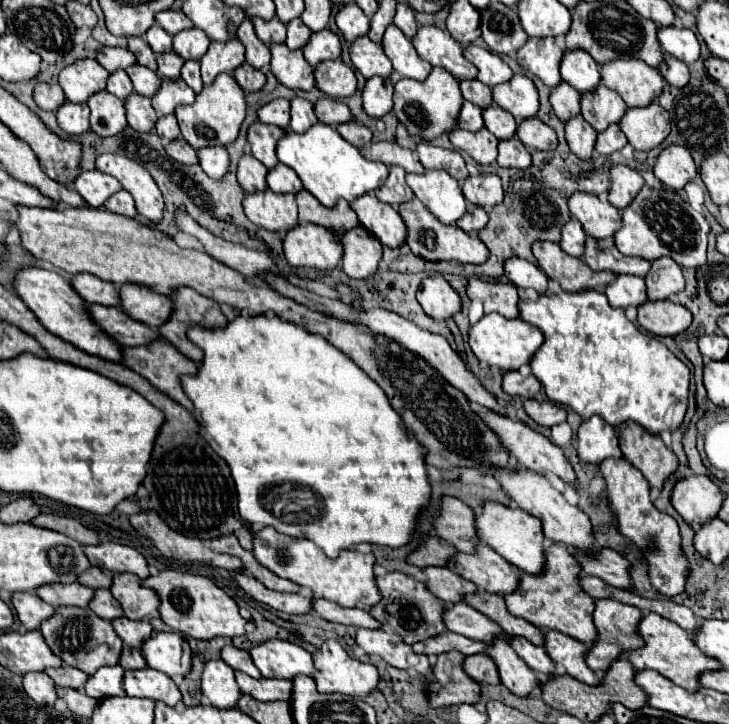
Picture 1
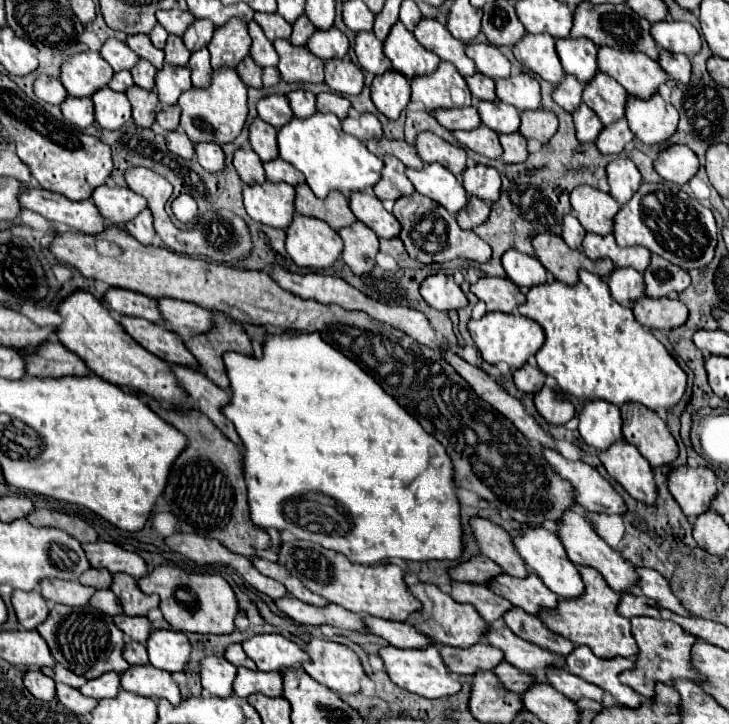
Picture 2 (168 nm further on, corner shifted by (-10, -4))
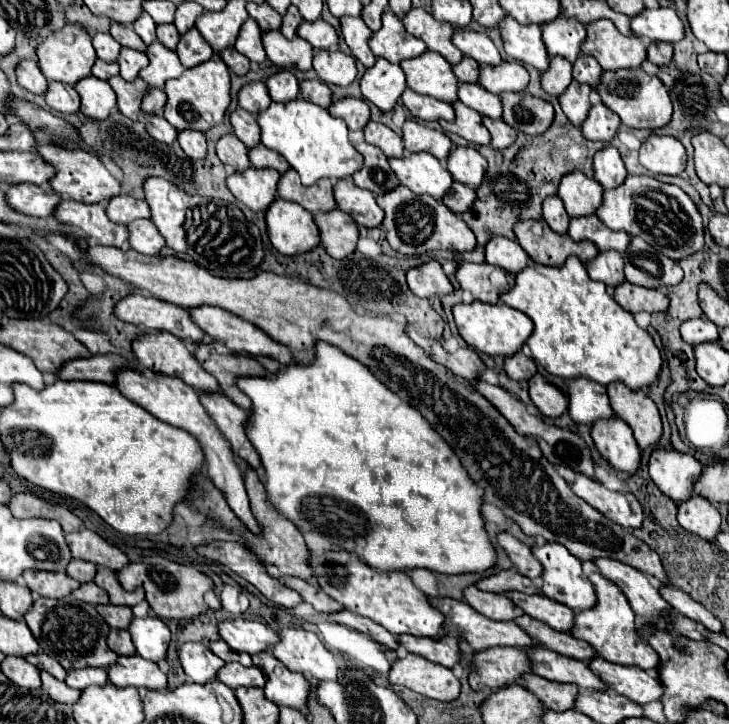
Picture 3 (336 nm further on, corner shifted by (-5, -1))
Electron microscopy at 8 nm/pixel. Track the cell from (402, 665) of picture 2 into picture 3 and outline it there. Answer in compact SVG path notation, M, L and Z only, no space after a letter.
M407 653L391 663L389 681L437 701L457 699L461 687L451 669L439 667L439 663L431 663L429 659L413 653Z

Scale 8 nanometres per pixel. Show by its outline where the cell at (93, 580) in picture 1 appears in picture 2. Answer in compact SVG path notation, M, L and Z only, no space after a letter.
M90 568L90 570L86 570L80 578L80 584L84 584L84 586L92 586L92 588L96 588L96 590L100 590L100 588L110 588L110 584L112 584L112 574L108 572L108 570L104 570L104 568Z

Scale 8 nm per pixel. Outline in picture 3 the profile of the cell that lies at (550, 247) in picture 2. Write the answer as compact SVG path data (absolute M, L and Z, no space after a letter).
M519 221L515 225L515 235L519 245L527 251L527 255L539 265L561 267L569 255L579 257L581 263L589 263L599 255L599 249L593 243L575 243L569 235L559 235L551 231L551 227L547 225L543 225L541 235L535 235L533 221Z

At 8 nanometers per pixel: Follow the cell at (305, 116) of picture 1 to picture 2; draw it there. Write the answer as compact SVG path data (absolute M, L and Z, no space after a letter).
M294 90L286 94L288 104L298 118L308 118L316 110L316 96L306 90Z

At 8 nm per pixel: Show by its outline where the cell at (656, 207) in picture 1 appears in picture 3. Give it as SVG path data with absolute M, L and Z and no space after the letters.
M629 175L623 185L605 191L597 217L613 231L625 231L631 237L641 237L645 243L651 243L655 251L673 261L687 259L705 247L703 217L693 199L683 189L661 183L655 177Z

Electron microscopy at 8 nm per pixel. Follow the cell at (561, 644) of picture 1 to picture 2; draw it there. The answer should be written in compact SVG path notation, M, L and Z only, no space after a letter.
M576 646L576 650L566 656L566 660L568 660L570 674L596 684L602 690L608 690L624 706L638 708L642 704L642 696L618 680L618 676L624 670L636 668L636 662L632 658L630 660L626 658L604 660L604 658L598 658L588 646Z

